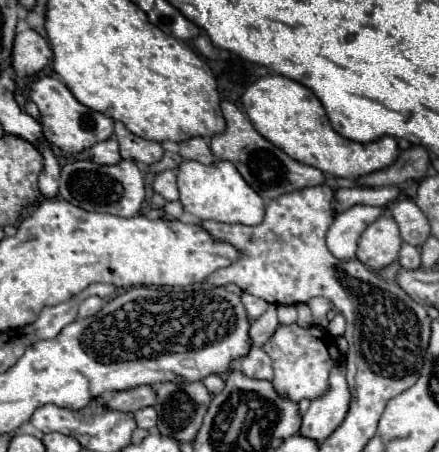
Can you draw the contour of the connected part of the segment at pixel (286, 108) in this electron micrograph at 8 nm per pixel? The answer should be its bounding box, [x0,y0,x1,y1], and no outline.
[242,74,400,178]

